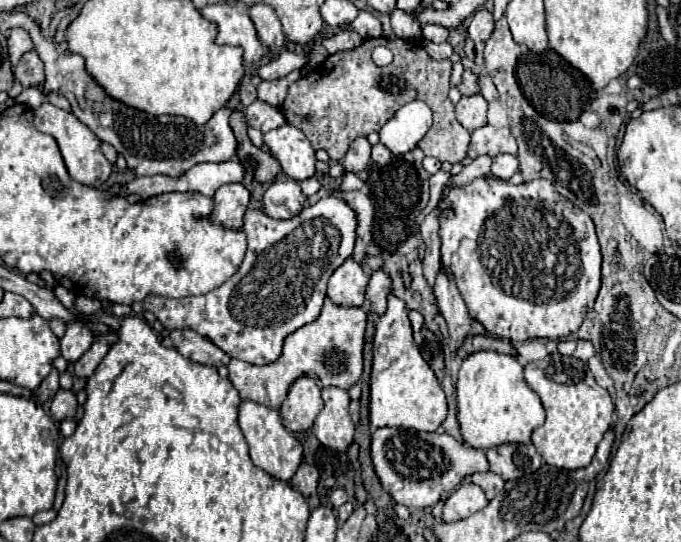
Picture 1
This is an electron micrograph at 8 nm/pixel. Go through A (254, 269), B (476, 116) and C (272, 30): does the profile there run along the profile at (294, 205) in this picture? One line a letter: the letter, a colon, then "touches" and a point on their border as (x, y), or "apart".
A: touches (282, 218)
B: apart
C: apart

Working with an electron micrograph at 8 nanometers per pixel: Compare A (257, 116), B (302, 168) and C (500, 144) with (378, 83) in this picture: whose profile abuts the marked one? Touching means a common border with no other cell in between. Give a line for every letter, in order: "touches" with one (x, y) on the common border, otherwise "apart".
A: touches (283, 114)
B: touches (304, 134)
C: touches (468, 144)

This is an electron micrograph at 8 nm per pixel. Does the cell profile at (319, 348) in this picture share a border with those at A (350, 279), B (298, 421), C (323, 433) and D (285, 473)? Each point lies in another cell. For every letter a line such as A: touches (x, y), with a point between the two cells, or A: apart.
A: touches (343, 305)
B: touches (294, 382)
C: touches (336, 387)
D: touches (261, 404)

